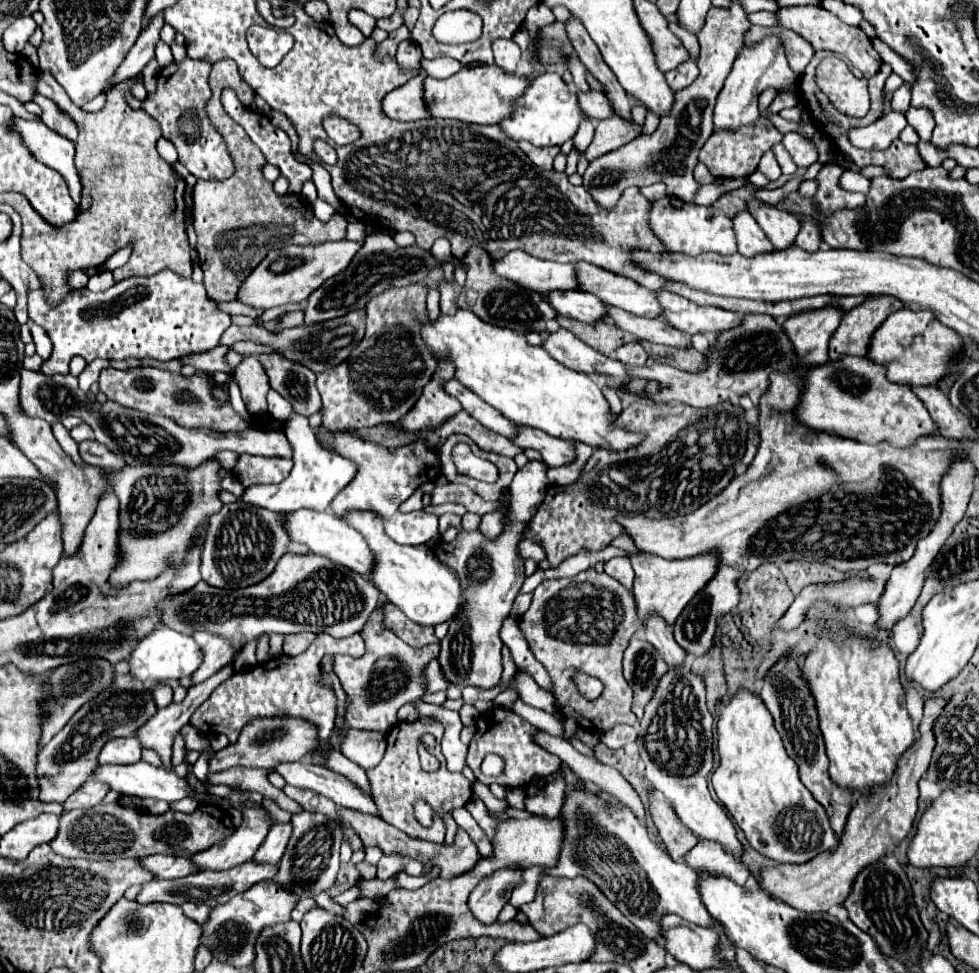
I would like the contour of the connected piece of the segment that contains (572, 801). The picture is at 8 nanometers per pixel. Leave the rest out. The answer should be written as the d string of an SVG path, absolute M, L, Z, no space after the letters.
M586 786L568 790L564 806L560 810L566 828L566 840L562 846L560 862L554 868L534 866L522 872L522 884L514 888L508 904L520 908L526 902L534 900L540 872L552 876L586 876L594 880L598 888L614 902L614 906L628 916L628 920L644 932L646 938L658 940L662 936L662 916L676 914L686 922L696 926L710 928L714 918L706 912L698 896L698 872L690 866L674 862L646 832L644 824L630 812L630 808L616 806L606 808L606 800L598 792L588 790Z

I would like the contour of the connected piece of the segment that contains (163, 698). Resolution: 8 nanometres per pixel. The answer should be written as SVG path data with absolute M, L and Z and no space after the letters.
M158 686L158 688L152 692L152 696L154 696L154 704L156 704L158 710L160 710L160 708L166 708L166 706L172 702L172 688L170 688L170 686Z

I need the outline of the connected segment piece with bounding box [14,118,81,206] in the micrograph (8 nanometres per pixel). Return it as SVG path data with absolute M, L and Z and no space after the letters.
M14 118L14 128L22 134L28 150L46 166L57 170L65 179L70 195L77 206L80 204L81 184L74 165L72 140L66 140L62 134L50 130L38 120L20 120Z

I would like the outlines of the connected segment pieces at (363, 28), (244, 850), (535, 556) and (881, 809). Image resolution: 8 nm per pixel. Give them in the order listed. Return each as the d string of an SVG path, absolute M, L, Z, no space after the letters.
M352 8L350 12L348 12L348 20L356 26L356 28L360 28L360 32L364 34L364 36L370 36L370 32L374 30L374 18L372 16L368 16L366 12L362 12L362 10L358 10L358 8Z
M250 802L244 804L242 816L244 816L242 828L238 828L230 838L214 844L214 848L208 848L206 852L198 852L192 856L200 872L230 870L238 864L248 862L254 856L254 852L266 838L272 822L266 818L266 812L262 806L250 804Z
M522 540L522 542L518 544L518 554L520 554L522 558L532 558L536 564L540 564L542 560L546 560L544 548L542 548L540 544L536 544L536 542L530 542L530 540Z
M940 698L926 700L924 718L920 724L920 734L922 734L920 740L910 750L906 750L904 756L898 760L894 778L886 786L874 788L872 794L858 798L858 802L848 814L844 832L838 838L838 846L834 850L818 854L814 860L808 860L806 864L768 866L762 870L760 886L768 890L774 898L804 912L822 912L834 904L842 904L842 900L846 900L850 888L854 886L858 872L870 866L870 862L878 862L878 858L896 848L898 842L902 842L912 830L912 822L916 816L916 802L918 802L918 782L928 770L930 756L936 744L932 734L932 724L940 716L942 708L944 700Z

